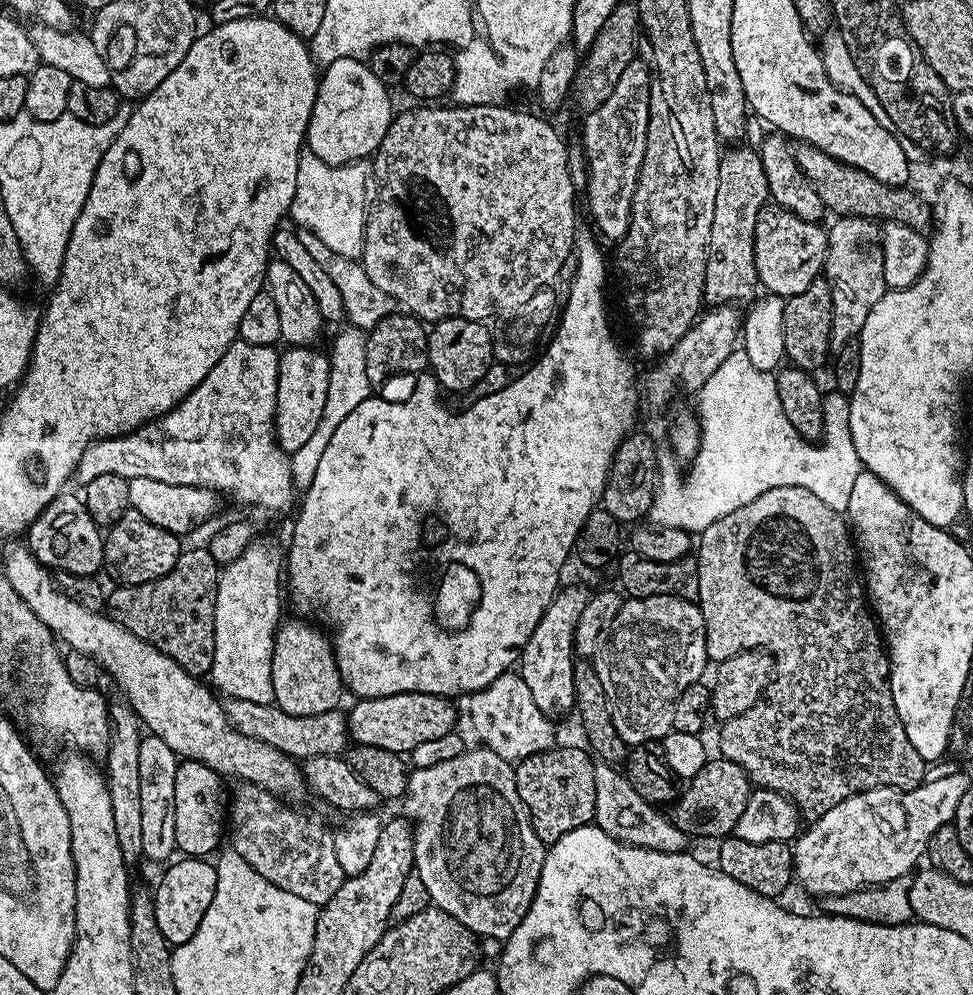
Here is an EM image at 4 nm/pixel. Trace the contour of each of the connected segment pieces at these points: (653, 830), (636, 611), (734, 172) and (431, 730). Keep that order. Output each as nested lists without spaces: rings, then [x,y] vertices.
[[[603,762],[596,764],[596,827],[610,838],[635,848],[658,850],[659,852],[683,852],[689,847],[689,837],[677,824],[673,824],[659,807],[647,804],[638,790],[630,786],[627,775],[613,765]]]
[[[651,596],[645,600],[625,599],[618,618],[594,657],[598,679],[612,705],[614,726],[629,746],[648,746],[663,741],[673,731],[676,700],[691,684],[701,683],[704,667],[709,667],[706,630],[699,603],[677,596]]]
[[[744,146],[729,147],[718,166],[718,195],[714,198],[714,222],[710,222],[704,275],[703,303],[708,306],[747,305],[760,288],[758,266],[754,266],[754,226],[758,226],[758,214],[770,197],[759,151],[755,147],[740,147]]]
[[[403,692],[393,696],[383,696],[366,700],[363,698],[355,701],[356,705],[350,709],[350,736],[356,744],[365,744],[371,748],[381,748],[401,754],[411,754],[414,746],[422,746],[422,742],[430,742],[434,738],[442,738],[450,734],[457,727],[456,708],[447,696],[422,694],[421,692]]]

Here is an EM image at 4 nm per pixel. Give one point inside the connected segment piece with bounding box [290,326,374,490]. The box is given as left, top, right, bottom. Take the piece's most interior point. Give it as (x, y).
(348, 387)

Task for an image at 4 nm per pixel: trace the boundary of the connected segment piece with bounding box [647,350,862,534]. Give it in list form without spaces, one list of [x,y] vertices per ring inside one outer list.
[[[737,350],[714,370],[714,375],[706,381],[698,393],[700,408],[700,445],[698,454],[691,460],[688,477],[683,480],[676,469],[677,461],[671,455],[660,456],[660,482],[656,485],[656,497],[647,519],[657,528],[681,528],[693,534],[706,530],[718,518],[726,518],[726,514],[734,514],[738,506],[746,506],[746,502],[754,502],[758,494],[766,494],[766,490],[774,490],[778,486],[802,486],[802,490],[810,490],[830,510],[844,514],[848,511],[850,493],[862,465],[858,458],[858,450],[854,450],[854,438],[850,434],[849,397],[839,390],[829,391],[824,397],[824,435],[819,442],[803,440],[790,426],[790,418],[782,414],[782,402],[778,402],[776,377],[771,372],[758,370],[750,362],[750,358],[742,350]]]

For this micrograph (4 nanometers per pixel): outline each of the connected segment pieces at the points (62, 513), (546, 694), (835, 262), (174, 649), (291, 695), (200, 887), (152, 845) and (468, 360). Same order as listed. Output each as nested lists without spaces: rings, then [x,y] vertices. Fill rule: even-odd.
[[[71,490],[61,492],[44,507],[42,514],[38,514],[38,518],[28,528],[26,539],[26,547],[33,558],[49,570],[69,572],[75,576],[96,576],[104,568],[104,536],[101,525],[90,518],[83,499],[77,493],[75,496]]]
[[[561,587],[550,602],[550,606],[544,611],[538,626],[534,626],[534,634],[530,634],[519,654],[518,673],[530,688],[538,710],[542,710],[542,714],[546,717],[564,716],[576,707],[572,681],[576,627],[582,610],[586,610],[589,595],[589,589]]]
[[[841,216],[835,222],[833,228],[827,229],[828,256],[823,275],[832,291],[832,347],[839,350],[859,337],[866,318],[870,318],[870,310],[883,298],[886,285],[879,225],[862,216]]]
[[[207,547],[181,551],[178,562],[162,578],[141,584],[120,584],[113,592],[111,589],[106,596],[106,615],[130,630],[130,634],[174,658],[182,670],[203,677],[211,673],[214,662],[214,610],[220,570],[221,565]]]
[[[285,619],[276,630],[272,651],[274,704],[286,714],[302,716],[339,709],[342,681],[333,641],[327,635],[324,637],[318,629],[311,628],[303,619],[295,619]]]
[[[180,858],[169,863],[165,868],[168,869],[165,870],[160,885],[154,888],[156,902],[154,914],[158,918],[158,930],[162,930],[169,945],[175,946],[190,942],[190,938],[194,938],[194,930],[202,926],[202,918],[206,918],[206,910],[210,910],[210,902],[214,902],[218,874],[215,863],[204,858]]]
[[[148,734],[138,746],[138,798],[142,802],[142,850],[143,859],[173,859],[177,851],[175,842],[174,784],[178,757],[161,738]]]
[[[451,316],[431,325],[428,334],[428,368],[445,393],[471,393],[478,378],[482,378],[482,374],[486,374],[486,370],[494,363],[492,340],[494,336],[489,325],[478,320]]]

